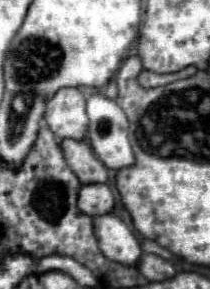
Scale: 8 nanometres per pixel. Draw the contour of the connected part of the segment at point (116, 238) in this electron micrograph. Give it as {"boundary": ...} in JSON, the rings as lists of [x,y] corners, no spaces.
{"boundary":[[[105,214],[93,218],[95,236],[99,240],[99,248],[111,262],[121,262],[123,266],[137,266],[141,256],[145,254],[141,242],[133,236],[133,232],[115,216]]]}

